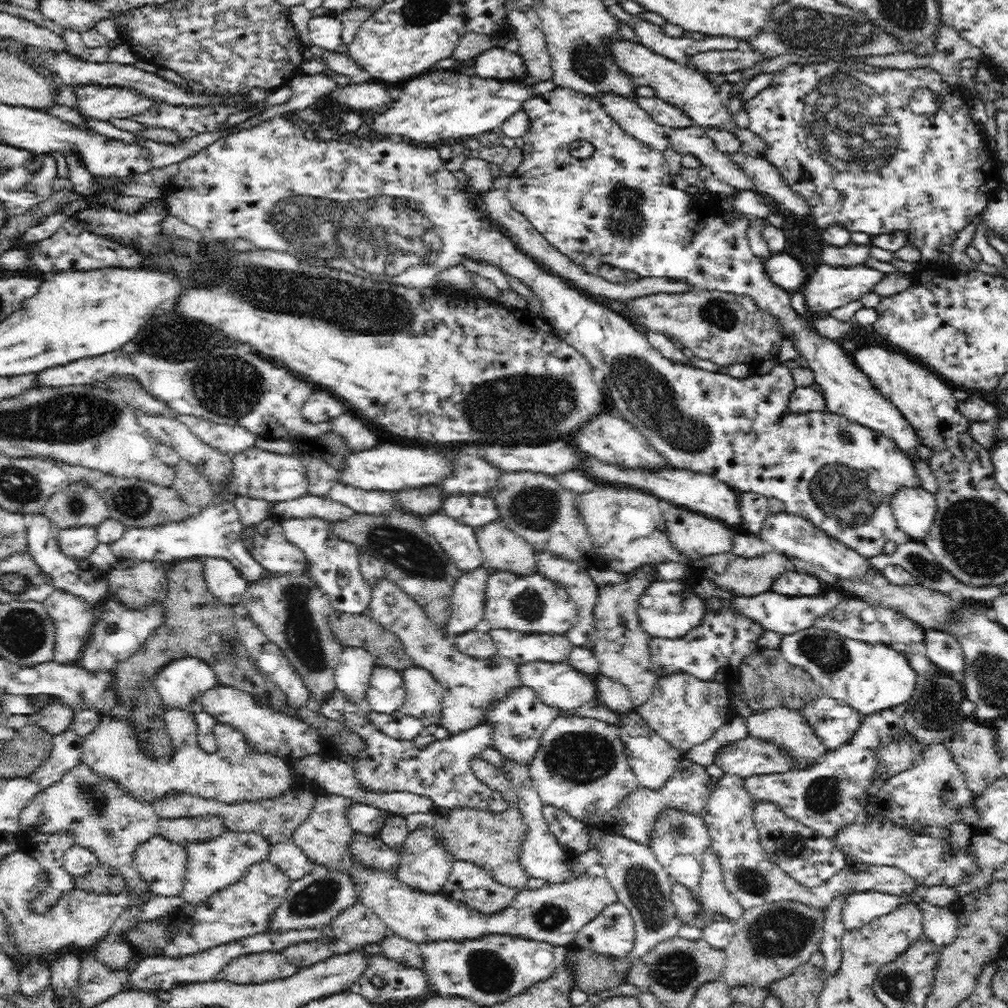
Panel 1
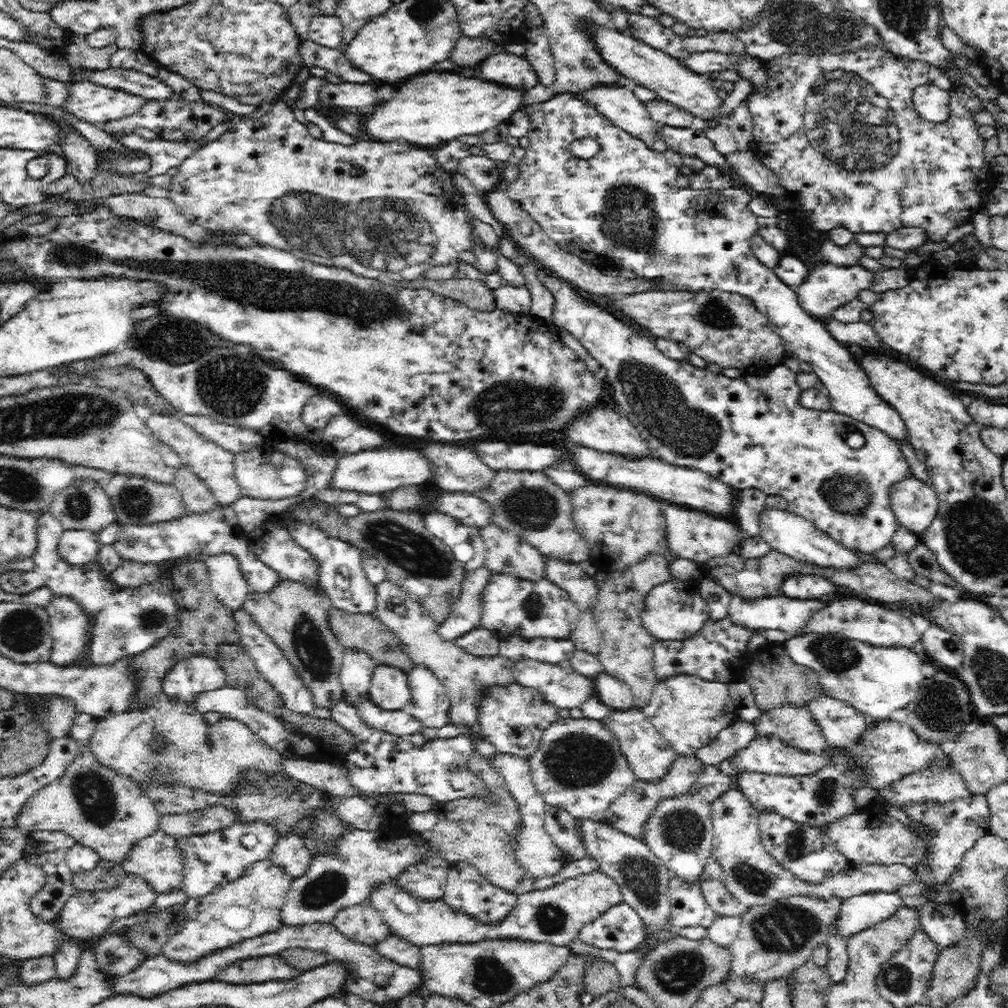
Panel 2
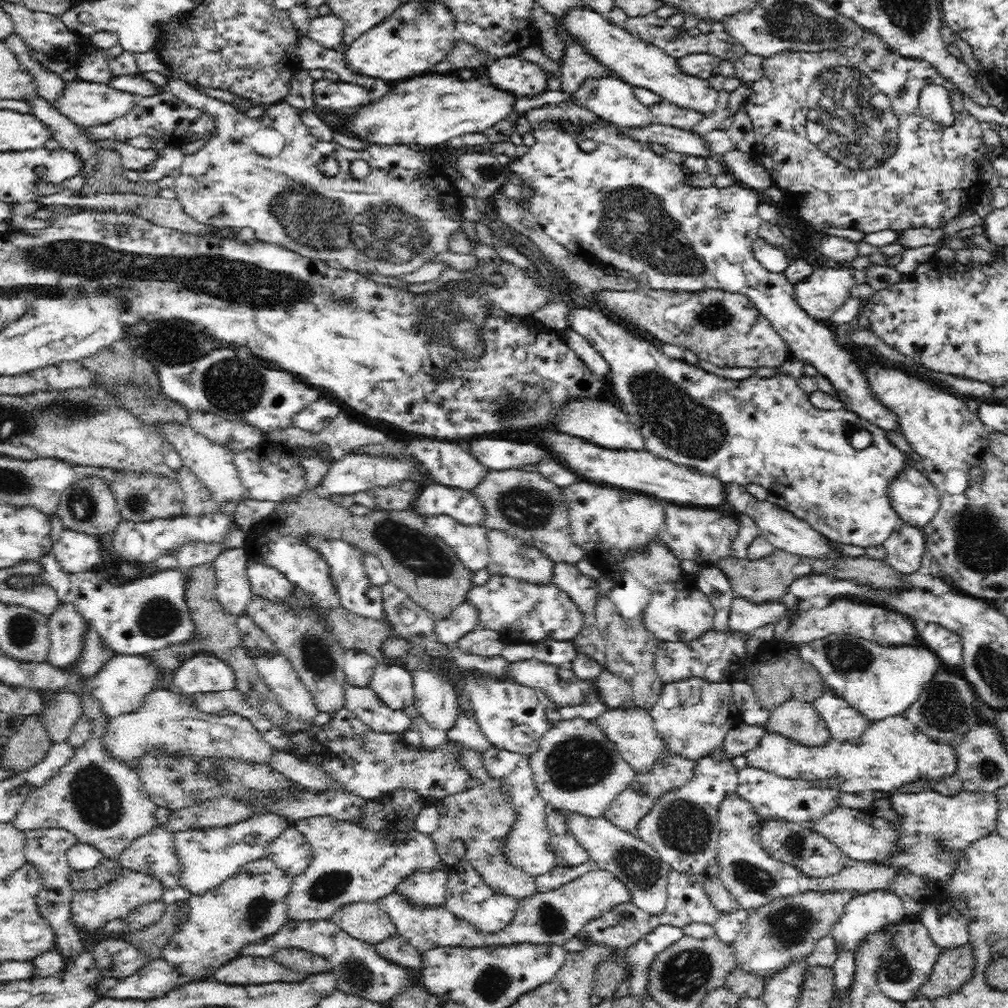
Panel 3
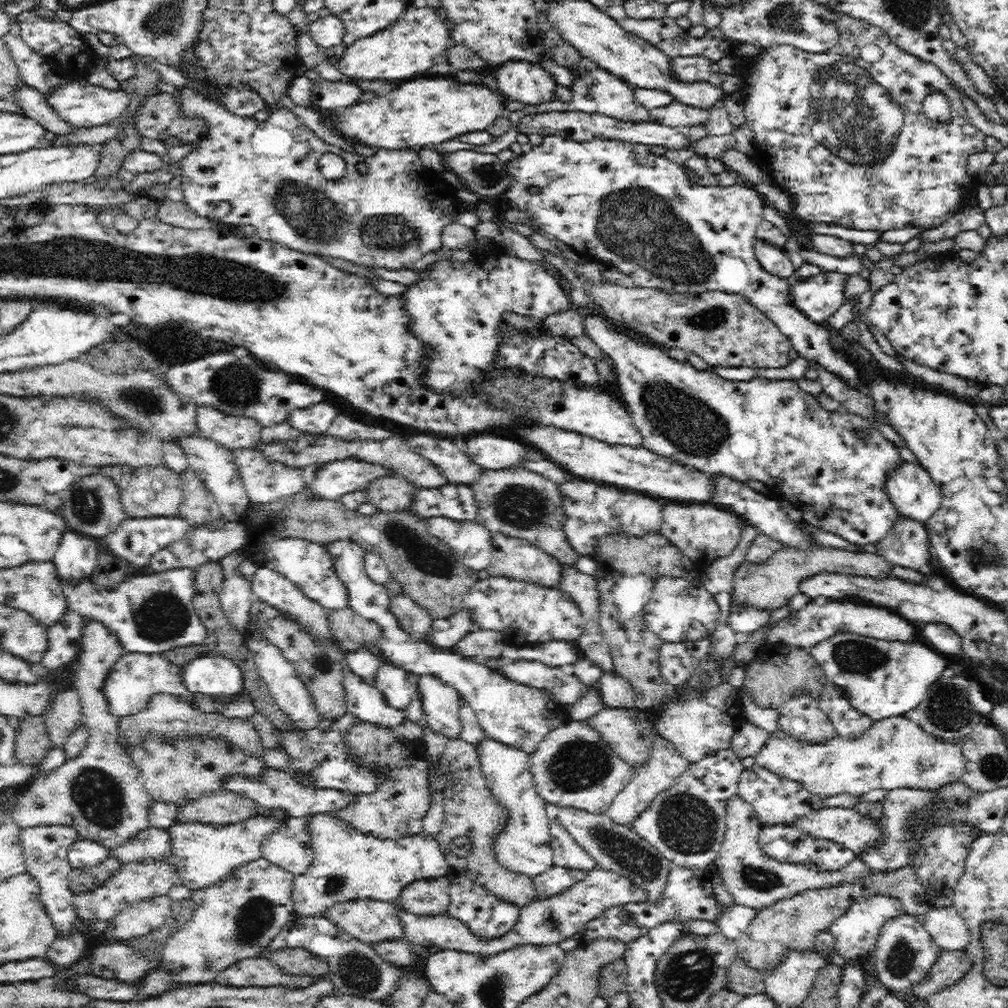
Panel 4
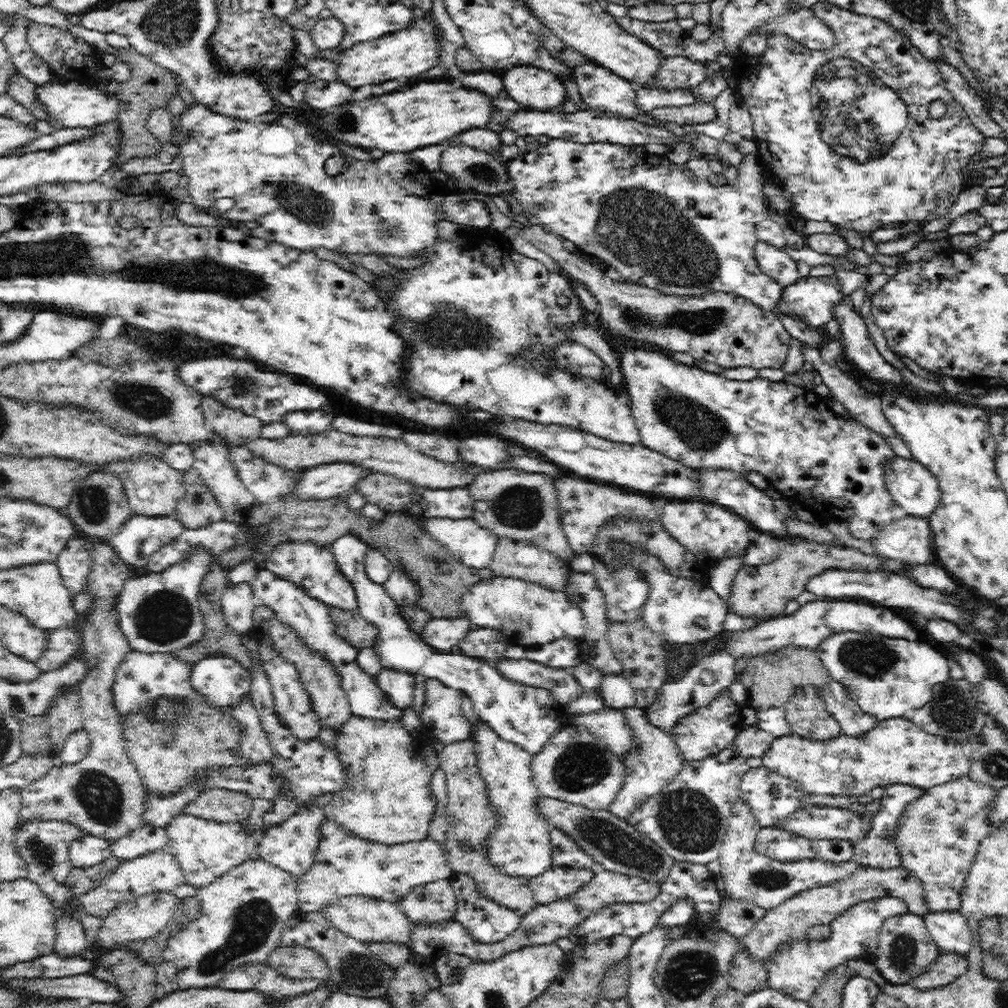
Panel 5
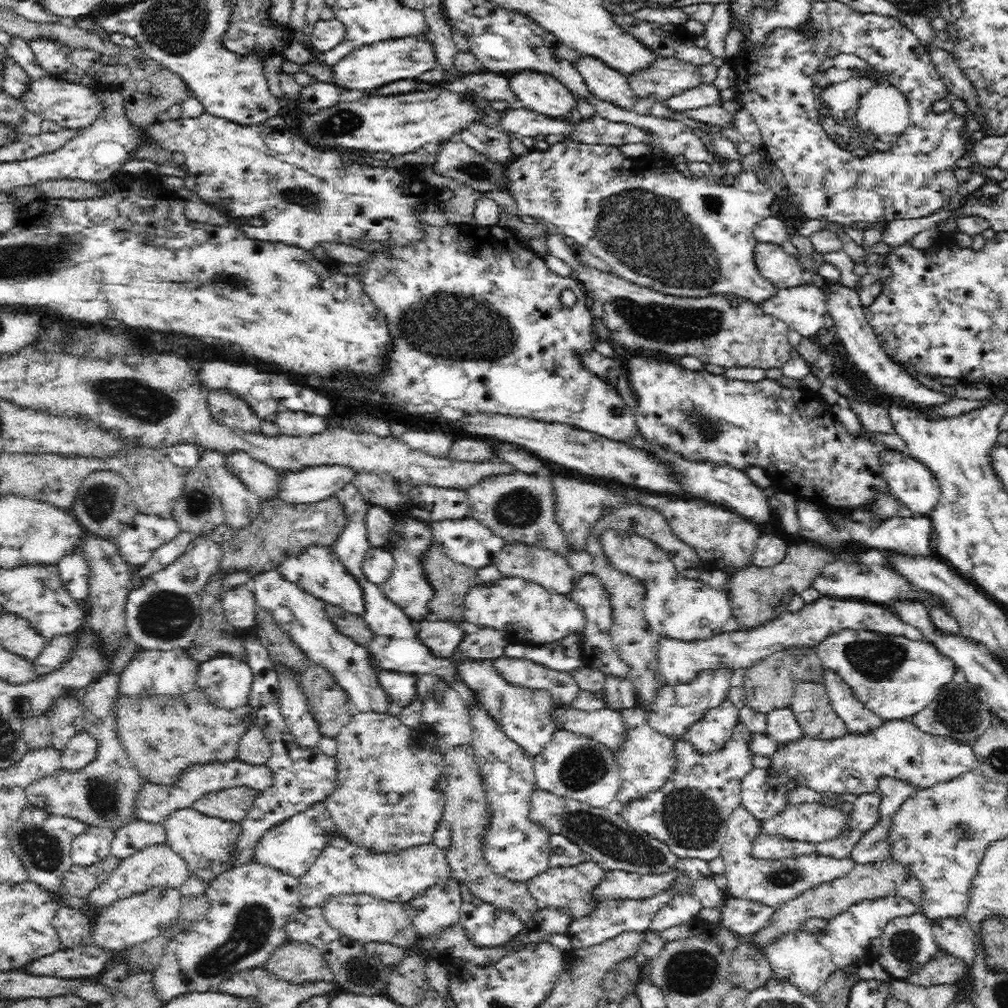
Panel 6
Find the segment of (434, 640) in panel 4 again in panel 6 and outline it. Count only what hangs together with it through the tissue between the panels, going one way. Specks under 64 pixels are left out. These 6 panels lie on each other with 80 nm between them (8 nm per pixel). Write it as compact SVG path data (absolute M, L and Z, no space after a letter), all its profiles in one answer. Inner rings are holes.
M412 621L412 629L422 645L437 659L448 659L455 654L465 636L463 630L452 621Z

